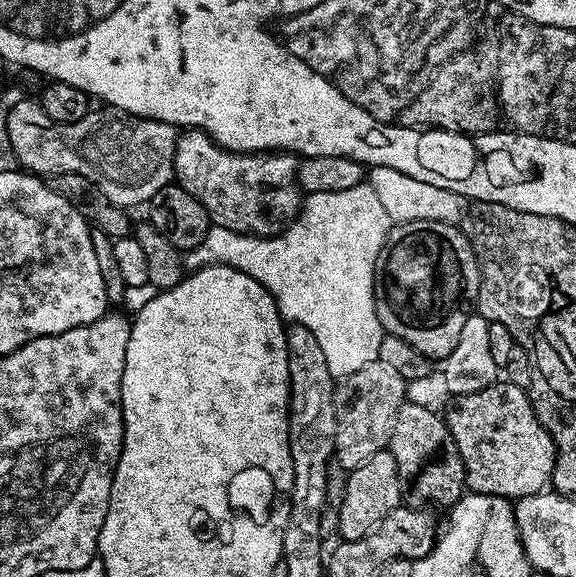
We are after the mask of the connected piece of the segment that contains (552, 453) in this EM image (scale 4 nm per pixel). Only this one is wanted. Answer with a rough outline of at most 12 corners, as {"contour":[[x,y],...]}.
{"contour":[[494,381],[443,420],[472,494],[542,492],[558,447],[526,388]]}

